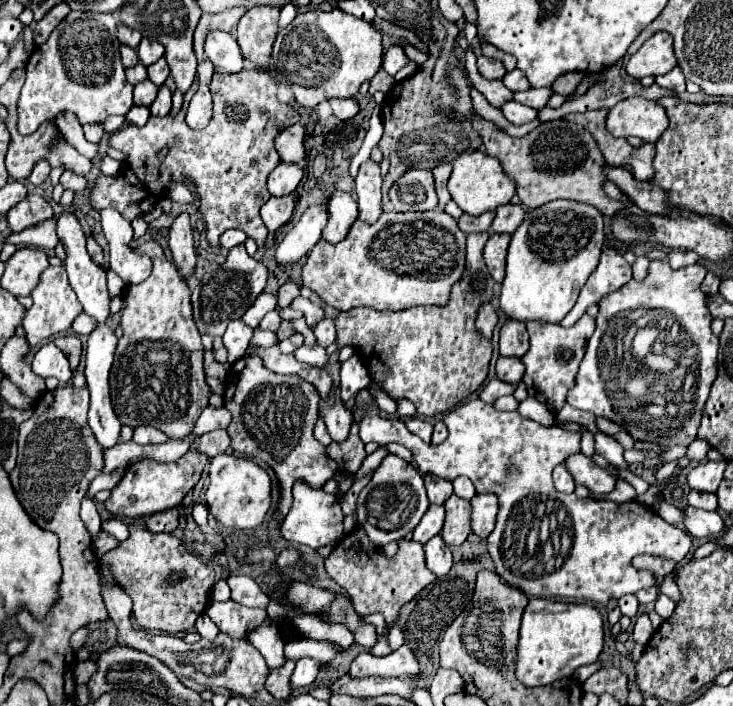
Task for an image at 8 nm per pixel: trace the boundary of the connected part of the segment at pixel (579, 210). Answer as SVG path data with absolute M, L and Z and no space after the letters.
M555 200L527 214L511 236L499 308L509 320L561 322L573 308L581 286L597 268L603 242L603 214L589 204Z

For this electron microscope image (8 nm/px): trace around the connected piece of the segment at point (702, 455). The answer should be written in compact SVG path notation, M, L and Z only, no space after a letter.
M693 440L691 444L689 444L689 448L687 448L687 454L685 454L685 458L689 458L689 460L693 460L693 462L701 462L701 460L705 460L707 458L707 452L711 450L711 446L707 444L707 440Z

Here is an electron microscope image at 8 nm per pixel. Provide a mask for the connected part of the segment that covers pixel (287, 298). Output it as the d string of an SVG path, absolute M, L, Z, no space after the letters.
M285 282L285 284L277 290L277 304L279 304L281 308L287 308L295 296L299 296L299 284L295 284L295 282Z

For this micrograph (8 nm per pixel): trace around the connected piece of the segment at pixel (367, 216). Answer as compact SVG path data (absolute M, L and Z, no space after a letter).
M371 160L361 164L355 178L355 192L359 204L359 220L371 224L381 216L381 174L379 166Z

